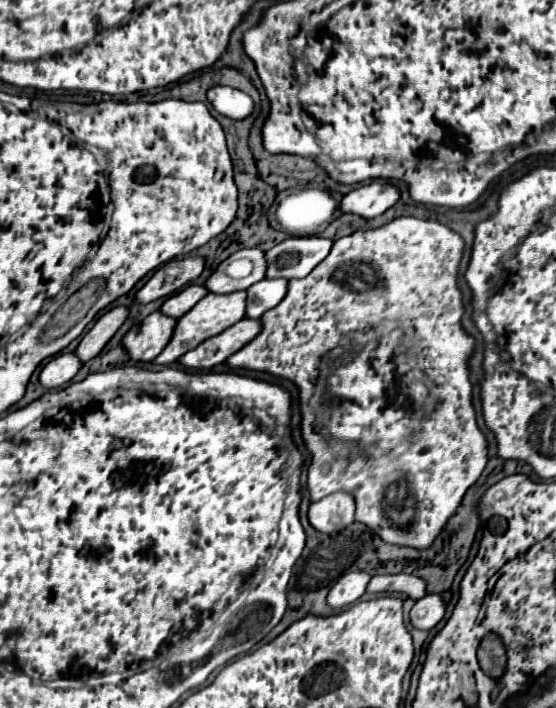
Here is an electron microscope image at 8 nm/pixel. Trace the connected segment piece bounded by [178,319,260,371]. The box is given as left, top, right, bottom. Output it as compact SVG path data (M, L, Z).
M242 319L234 327L222 331L218 339L206 339L206 343L200 343L194 351L188 351L178 363L184 369L192 371L204 371L212 369L220 363L224 363L232 353L242 349L246 343L250 343L260 333L260 321Z

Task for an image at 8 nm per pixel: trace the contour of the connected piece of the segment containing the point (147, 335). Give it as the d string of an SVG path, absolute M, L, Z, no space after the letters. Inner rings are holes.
M154 311L140 325L134 325L124 337L122 347L134 361L148 363L166 347L176 327L176 319Z

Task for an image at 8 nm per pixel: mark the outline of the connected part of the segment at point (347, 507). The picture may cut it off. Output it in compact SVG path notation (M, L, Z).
M332 493L310 505L308 519L320 533L338 533L354 523L354 497L348 493Z

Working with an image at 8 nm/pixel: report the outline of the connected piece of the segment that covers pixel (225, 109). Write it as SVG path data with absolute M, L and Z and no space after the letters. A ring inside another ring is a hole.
M214 85L214 87L208 89L206 97L218 113L222 113L222 115L226 115L234 121L246 119L254 109L252 99L246 93L242 93L240 89L234 89L234 87Z

